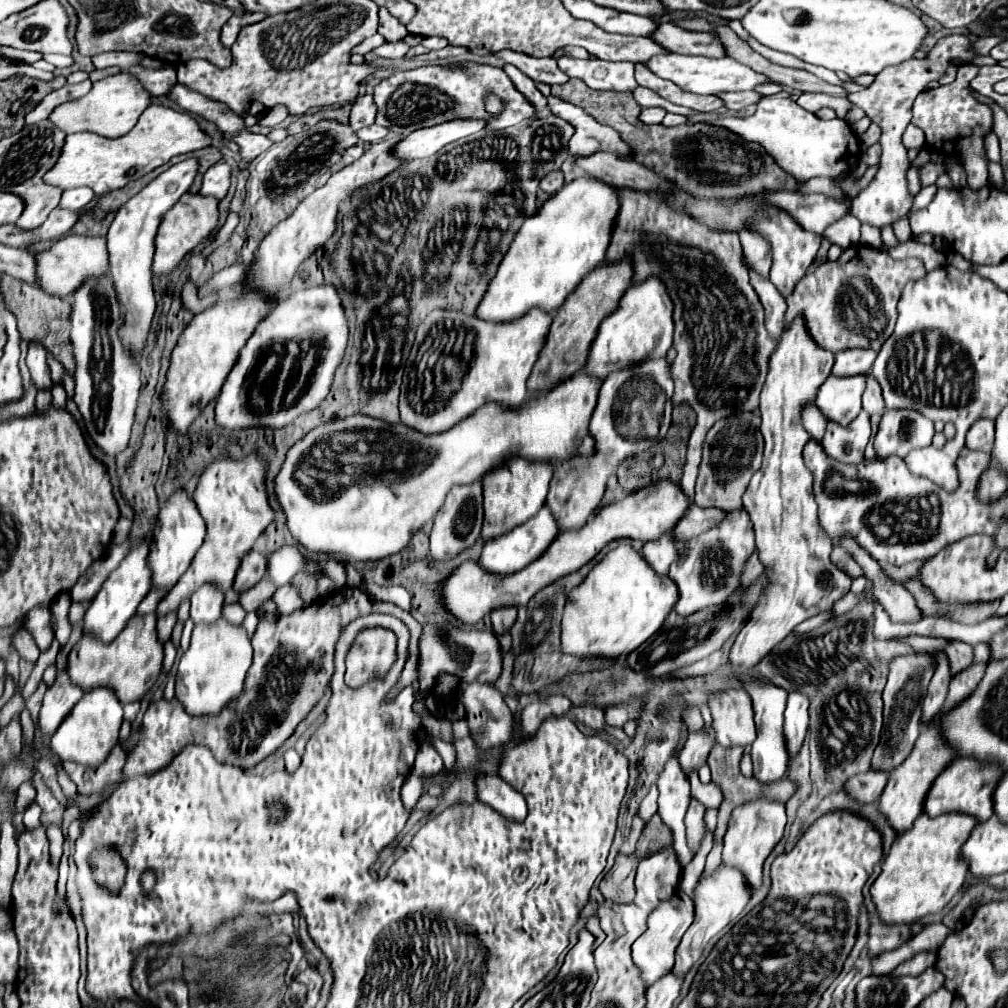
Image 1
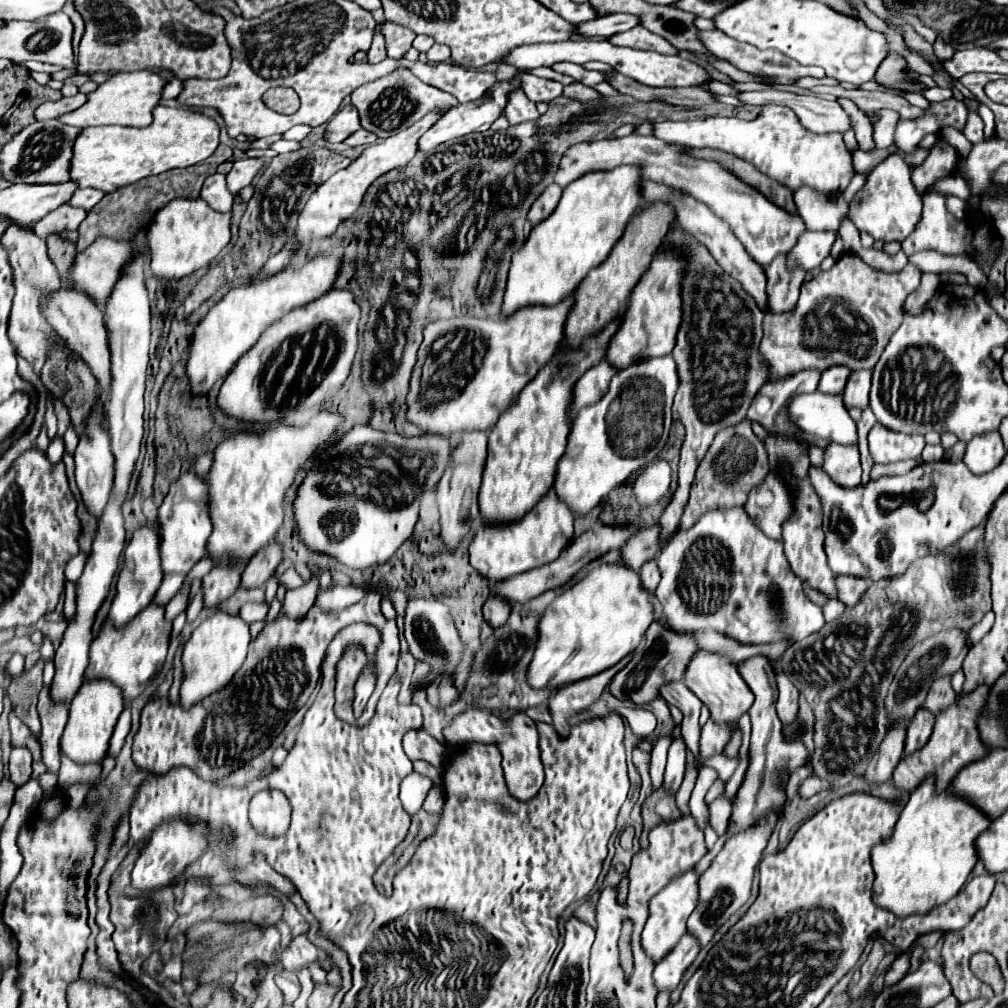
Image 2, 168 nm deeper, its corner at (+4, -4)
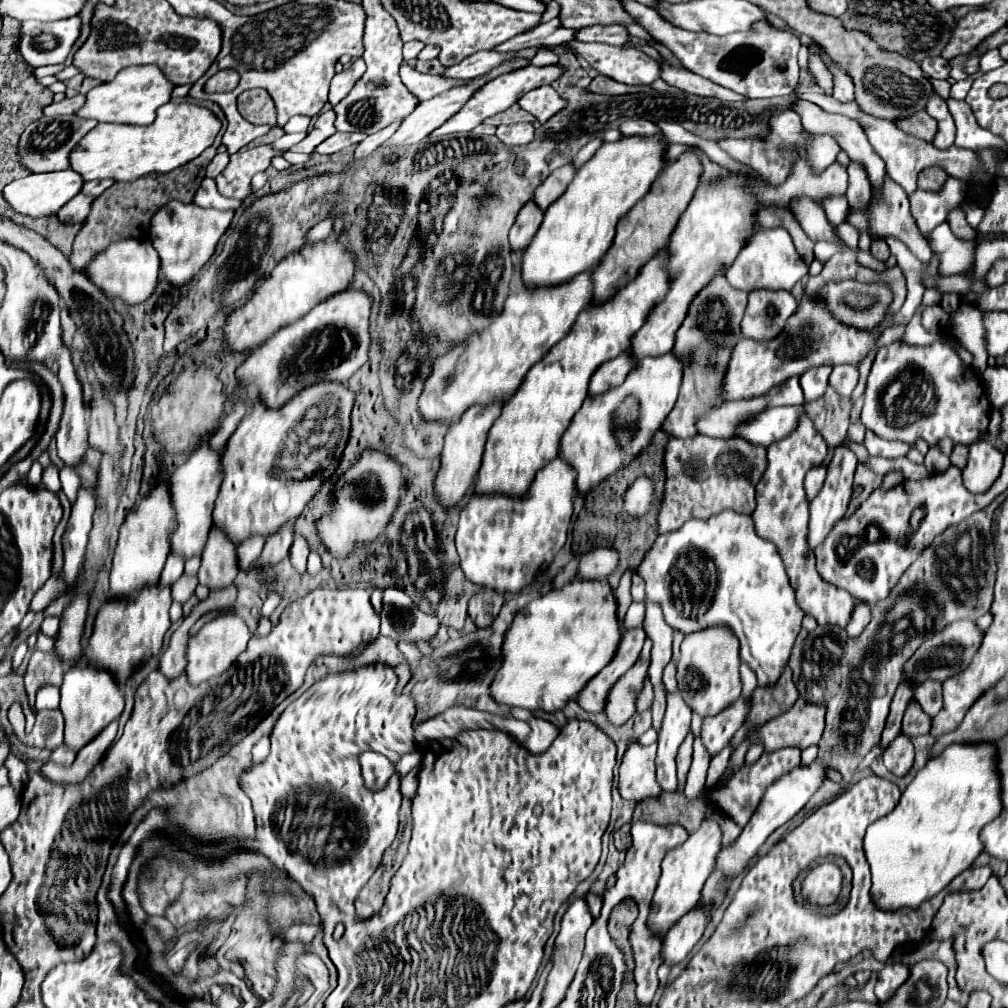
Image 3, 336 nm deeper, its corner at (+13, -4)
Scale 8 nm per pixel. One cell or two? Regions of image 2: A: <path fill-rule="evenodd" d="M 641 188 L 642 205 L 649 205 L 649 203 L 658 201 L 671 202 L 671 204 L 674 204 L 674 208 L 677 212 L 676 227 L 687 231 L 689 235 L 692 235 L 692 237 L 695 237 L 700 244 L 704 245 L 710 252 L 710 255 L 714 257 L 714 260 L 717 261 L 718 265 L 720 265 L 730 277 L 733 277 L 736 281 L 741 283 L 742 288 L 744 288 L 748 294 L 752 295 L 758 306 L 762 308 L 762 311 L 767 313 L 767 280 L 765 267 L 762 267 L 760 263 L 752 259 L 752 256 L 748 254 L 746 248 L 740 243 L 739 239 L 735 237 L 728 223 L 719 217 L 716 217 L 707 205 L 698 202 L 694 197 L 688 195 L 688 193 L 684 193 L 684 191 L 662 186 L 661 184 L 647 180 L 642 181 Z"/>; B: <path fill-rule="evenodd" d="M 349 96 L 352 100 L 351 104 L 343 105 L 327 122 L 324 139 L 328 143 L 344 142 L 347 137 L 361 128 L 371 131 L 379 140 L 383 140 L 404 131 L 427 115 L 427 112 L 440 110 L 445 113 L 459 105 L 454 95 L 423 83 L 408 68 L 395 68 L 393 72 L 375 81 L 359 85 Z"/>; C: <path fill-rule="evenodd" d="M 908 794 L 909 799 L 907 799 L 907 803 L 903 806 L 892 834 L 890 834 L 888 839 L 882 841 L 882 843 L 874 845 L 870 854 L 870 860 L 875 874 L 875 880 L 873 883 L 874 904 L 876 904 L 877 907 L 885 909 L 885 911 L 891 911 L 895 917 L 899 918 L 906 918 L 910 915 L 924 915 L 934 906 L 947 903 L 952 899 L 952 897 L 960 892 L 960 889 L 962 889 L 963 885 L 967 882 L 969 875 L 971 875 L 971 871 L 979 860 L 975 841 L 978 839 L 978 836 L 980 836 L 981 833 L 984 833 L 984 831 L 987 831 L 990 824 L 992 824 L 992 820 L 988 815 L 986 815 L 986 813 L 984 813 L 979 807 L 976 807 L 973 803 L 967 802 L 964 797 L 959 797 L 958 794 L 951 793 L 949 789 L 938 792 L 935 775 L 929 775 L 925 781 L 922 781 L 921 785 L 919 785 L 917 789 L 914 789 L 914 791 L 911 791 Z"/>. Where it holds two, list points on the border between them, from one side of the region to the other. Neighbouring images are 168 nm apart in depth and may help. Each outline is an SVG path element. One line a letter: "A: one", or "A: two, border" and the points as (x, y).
A: one
B: two, border (351, 103), (358, 113), (358, 122), (361, 127)
C: one

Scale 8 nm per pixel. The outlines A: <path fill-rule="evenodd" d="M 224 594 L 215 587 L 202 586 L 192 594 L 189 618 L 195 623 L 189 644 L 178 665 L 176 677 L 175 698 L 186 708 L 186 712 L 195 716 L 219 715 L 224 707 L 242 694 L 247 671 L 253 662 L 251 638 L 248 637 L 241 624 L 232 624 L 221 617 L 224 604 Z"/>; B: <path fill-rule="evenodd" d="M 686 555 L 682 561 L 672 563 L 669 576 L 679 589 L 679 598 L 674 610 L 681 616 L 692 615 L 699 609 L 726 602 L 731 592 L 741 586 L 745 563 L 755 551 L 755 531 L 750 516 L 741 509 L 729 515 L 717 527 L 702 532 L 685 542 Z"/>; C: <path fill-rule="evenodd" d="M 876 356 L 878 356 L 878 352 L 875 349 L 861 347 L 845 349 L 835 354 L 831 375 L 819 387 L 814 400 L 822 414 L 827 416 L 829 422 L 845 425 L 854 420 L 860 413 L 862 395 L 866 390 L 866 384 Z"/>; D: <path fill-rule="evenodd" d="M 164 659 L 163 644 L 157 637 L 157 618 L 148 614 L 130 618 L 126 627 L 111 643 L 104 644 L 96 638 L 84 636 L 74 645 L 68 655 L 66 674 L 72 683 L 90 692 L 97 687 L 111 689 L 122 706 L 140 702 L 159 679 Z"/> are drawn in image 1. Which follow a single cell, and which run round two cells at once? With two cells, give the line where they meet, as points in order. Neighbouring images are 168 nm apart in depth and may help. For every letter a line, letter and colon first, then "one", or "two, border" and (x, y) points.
A: two, border (220, 615), (213, 622), (195, 624)
B: one
C: two, border (869, 373), (866, 371), (860, 374), (843, 376), (831, 374)
D: one

